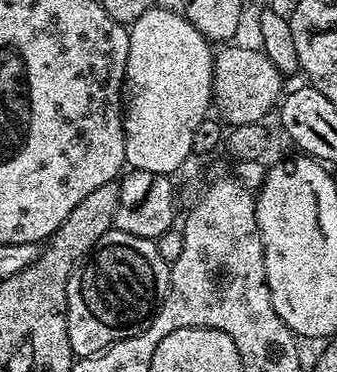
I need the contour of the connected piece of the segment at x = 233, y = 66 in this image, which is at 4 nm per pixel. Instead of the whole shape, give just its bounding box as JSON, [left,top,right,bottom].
[211,44,284,127]

